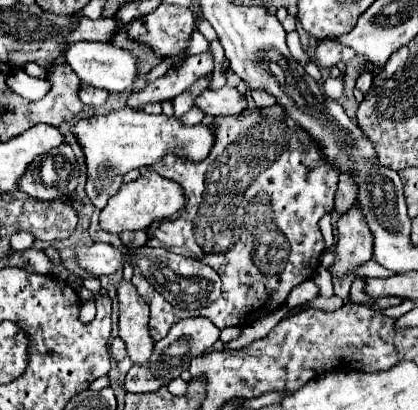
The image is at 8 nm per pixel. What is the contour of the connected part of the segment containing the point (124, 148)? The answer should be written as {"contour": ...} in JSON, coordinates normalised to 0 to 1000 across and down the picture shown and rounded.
{"contour":[[[285,266],[246,285],[179,290],[175,324],[184,329],[208,393],[208,476],[222,500],[242,515],[256,500],[256,485],[275,476],[294,446],[294,427],[313,412],[342,412],[380,398],[400,373],[443,383],[462,398],[486,393],[514,354],[510,305],[438,305],[423,285],[352,280],[347,271]]]}

